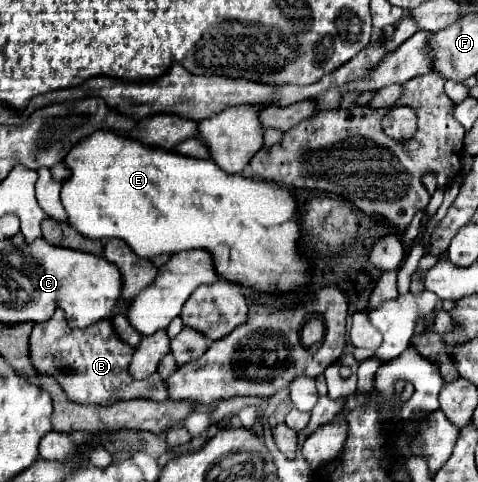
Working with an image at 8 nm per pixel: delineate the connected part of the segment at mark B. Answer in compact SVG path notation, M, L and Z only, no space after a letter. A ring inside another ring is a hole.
M56 308L54 316L50 320L36 322L32 328L32 334L30 334L30 362L32 362L32 366L36 368L38 374L52 376L62 386L68 400L72 400L76 404L110 406L110 404L120 402L120 400L136 400L136 398L166 402L170 396L168 396L168 388L166 388L160 374L150 374L148 378L138 380L128 372L128 364L130 364L132 356L134 356L134 348L128 346L120 336L116 336L116 330L114 330L110 320L101 320L94 326L85 329L70 328L62 308Z

